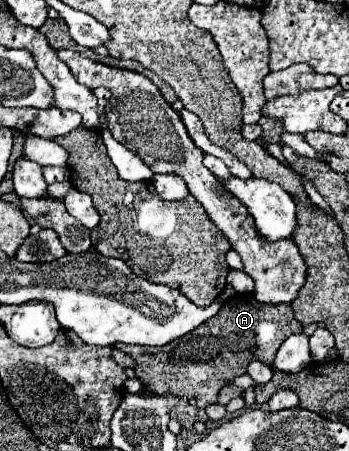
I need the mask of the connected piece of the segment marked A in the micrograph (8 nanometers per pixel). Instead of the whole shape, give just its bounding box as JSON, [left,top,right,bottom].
[116,294,302,408]

